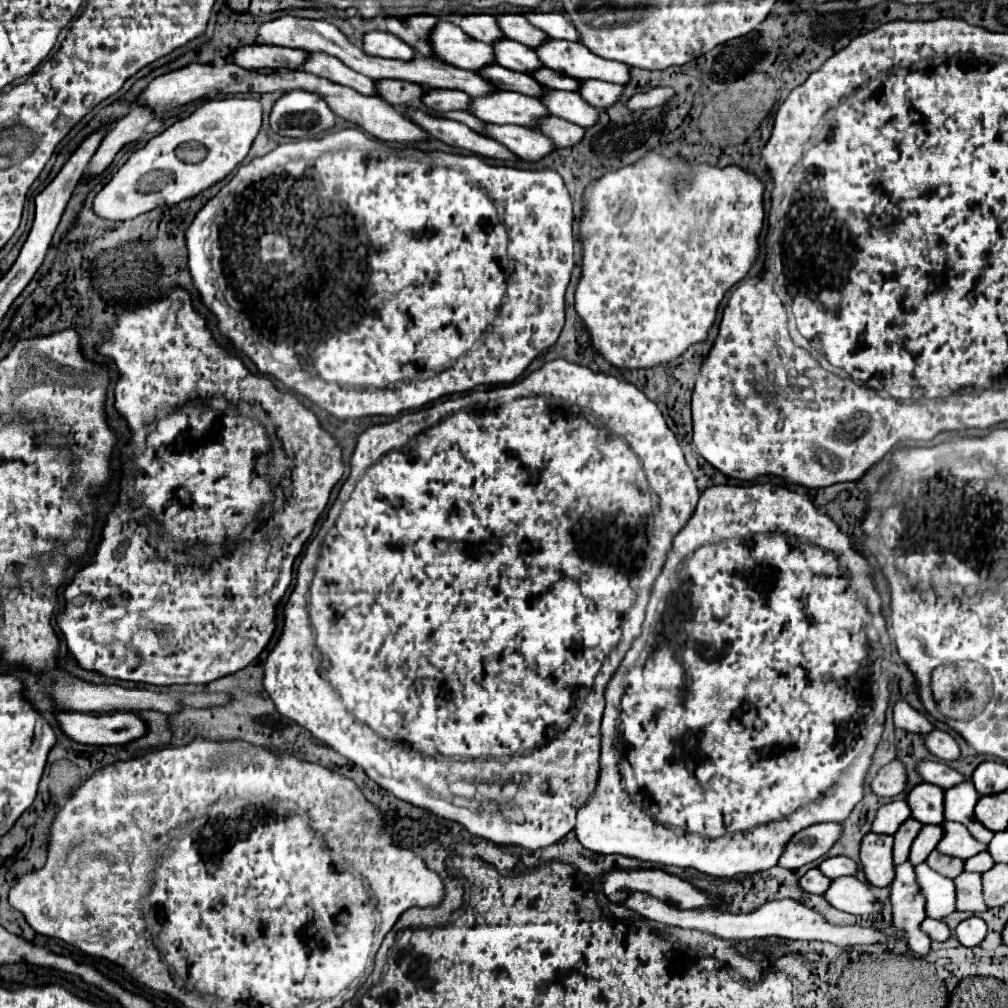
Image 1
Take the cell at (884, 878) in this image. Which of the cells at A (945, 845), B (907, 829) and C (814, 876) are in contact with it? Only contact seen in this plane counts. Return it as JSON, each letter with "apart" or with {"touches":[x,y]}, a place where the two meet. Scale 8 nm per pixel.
{"A":"apart","B":{"touches":[891,850]},"C":"apart"}

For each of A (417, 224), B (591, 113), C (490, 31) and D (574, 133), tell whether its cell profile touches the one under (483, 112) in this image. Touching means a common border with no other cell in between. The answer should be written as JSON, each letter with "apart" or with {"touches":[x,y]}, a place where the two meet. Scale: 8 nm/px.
{"A":"apart","B":{"touches":[543,105]},"C":"apart","D":{"touches":[538,118]}}

